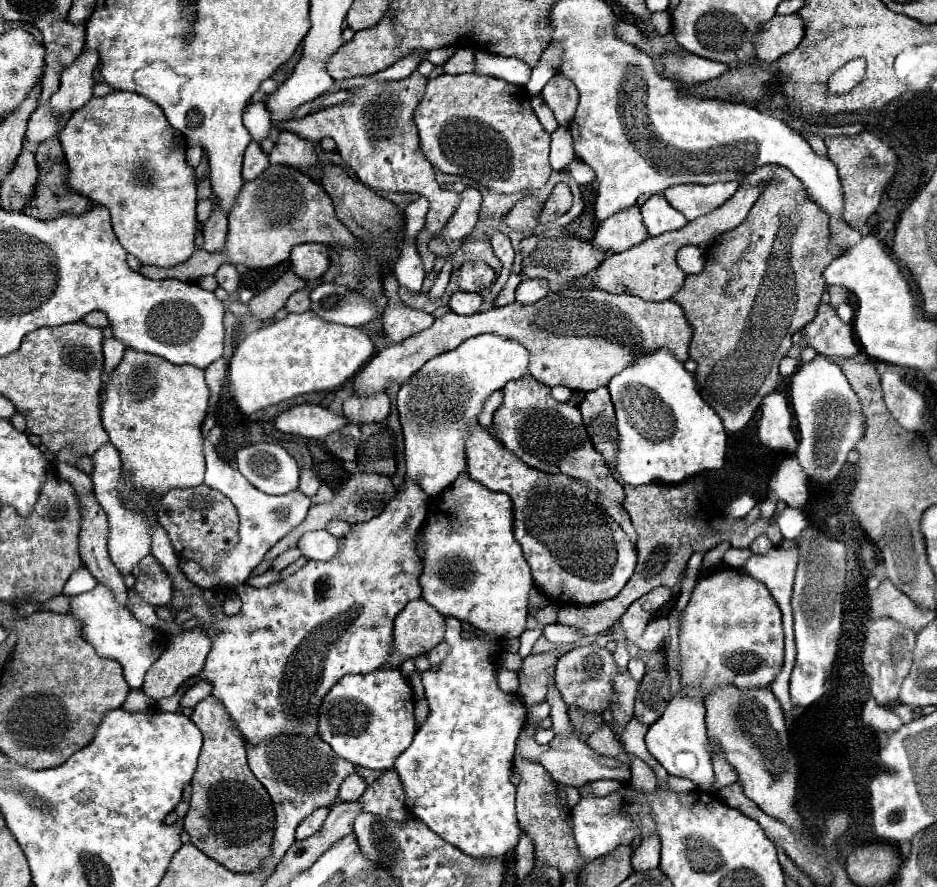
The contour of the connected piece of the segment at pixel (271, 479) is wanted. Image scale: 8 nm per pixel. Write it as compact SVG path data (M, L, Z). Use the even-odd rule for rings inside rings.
M257 443L237 451L237 467L251 485L269 495L285 495L299 487L297 461L275 443Z

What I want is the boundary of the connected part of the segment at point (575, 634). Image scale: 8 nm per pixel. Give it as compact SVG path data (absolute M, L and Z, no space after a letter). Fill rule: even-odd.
M559 623L547 625L543 629L543 635L551 643L555 643L557 647L563 647L563 649L569 649L569 647L573 647L585 639L579 631L575 631L575 627L567 627L567 625L559 625Z

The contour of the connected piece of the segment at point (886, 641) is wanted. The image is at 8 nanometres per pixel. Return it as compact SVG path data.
M889 617L871 621L865 635L865 645L863 645L863 669L869 675L871 695L875 697L879 705L887 705L899 697L901 683L911 669L915 635L917 633L913 629L907 629L907 625L899 625L897 621L891 621Z

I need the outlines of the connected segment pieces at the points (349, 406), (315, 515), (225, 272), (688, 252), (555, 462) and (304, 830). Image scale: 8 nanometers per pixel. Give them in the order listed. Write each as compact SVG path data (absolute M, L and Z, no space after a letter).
M379 391L375 395L349 395L343 401L343 413L351 423L375 423L385 421L389 415L389 395Z
M355 471L355 473L351 473L351 477L347 479L347 483L345 483L343 487L339 487L339 489L333 493L333 499L331 499L329 503L319 503L319 505L315 505L315 507L309 509L309 515L307 515L307 519L303 521L303 525L299 525L297 529L293 529L287 537L283 537L283 539L279 541L279 545L275 545L275 547L269 551L267 557L261 561L261 565L253 571L251 577L263 575L263 573L273 565L273 561L275 561L283 551L295 547L297 541L299 541L307 531L325 529L327 523L333 521L333 519L343 519L343 521L347 521L347 523L365 523L365 521L377 517L377 515L385 509L387 501L389 501L395 493L397 493L397 489L393 487L391 477L387 477L387 475L379 475L379 473L373 473L373 471Z
M223 265L217 269L215 273L217 281L219 281L219 287L223 287L229 295L233 295L237 291L237 285L239 285L239 273L233 265Z
M685 245L683 249L679 249L677 253L677 263L681 265L681 269L691 275L691 273L701 273L705 267L705 251L701 251L695 245Z
M523 375L509 381L503 387L505 399L493 417L493 429L497 439L525 465L539 469L543 473L561 473L577 481L585 481L599 493L609 497L613 503L621 505L625 499L623 485L615 481L605 459L593 447L585 425L581 421L579 407L569 403L559 403L551 397L551 389L531 375Z
M321 807L321 809L315 809L309 817L305 817L297 827L297 841L303 841L303 839L315 835L321 829L327 813L329 813L329 807Z

